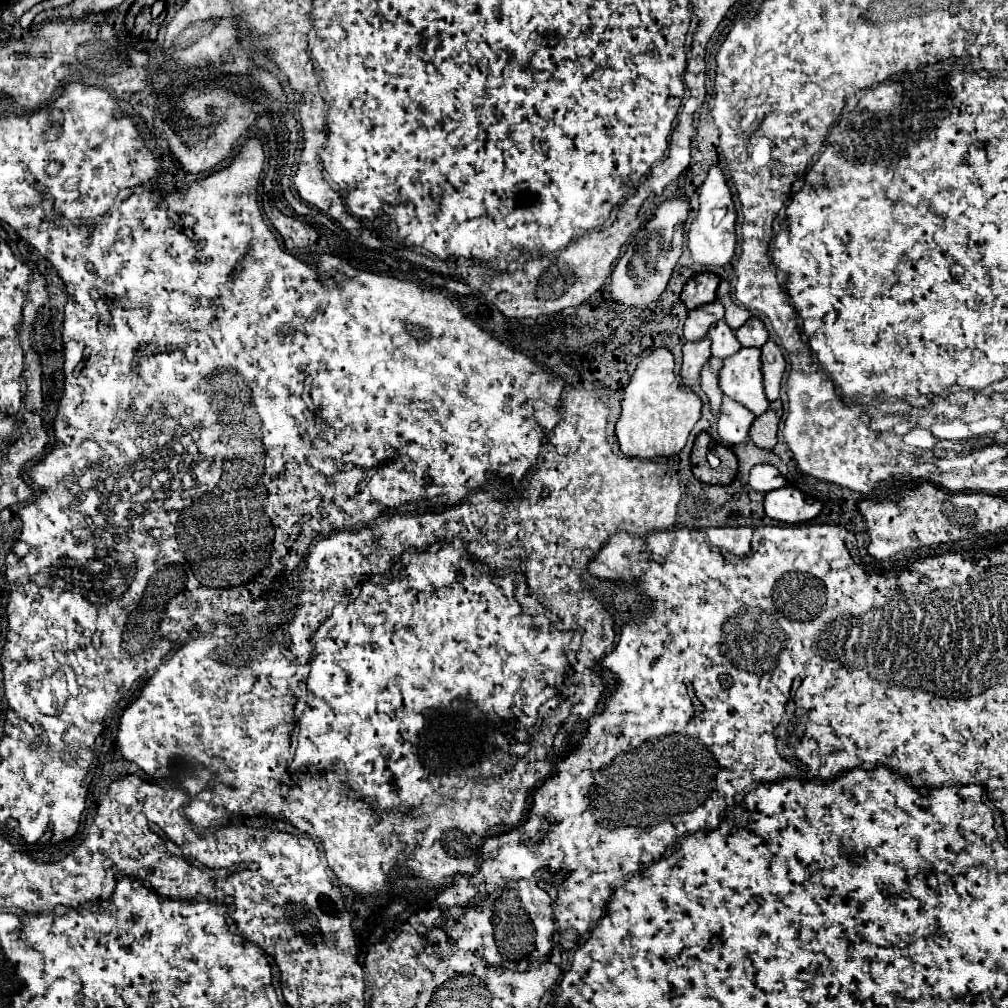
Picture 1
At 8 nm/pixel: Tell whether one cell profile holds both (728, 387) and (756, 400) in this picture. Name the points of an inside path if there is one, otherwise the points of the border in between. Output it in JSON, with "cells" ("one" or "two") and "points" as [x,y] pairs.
{"cells":"one","points":[[744,395]]}

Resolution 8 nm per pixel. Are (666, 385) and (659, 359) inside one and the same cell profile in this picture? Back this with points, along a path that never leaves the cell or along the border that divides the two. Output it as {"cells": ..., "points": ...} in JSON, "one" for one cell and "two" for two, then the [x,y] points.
{"cells":"one","points":[[661,379]]}

